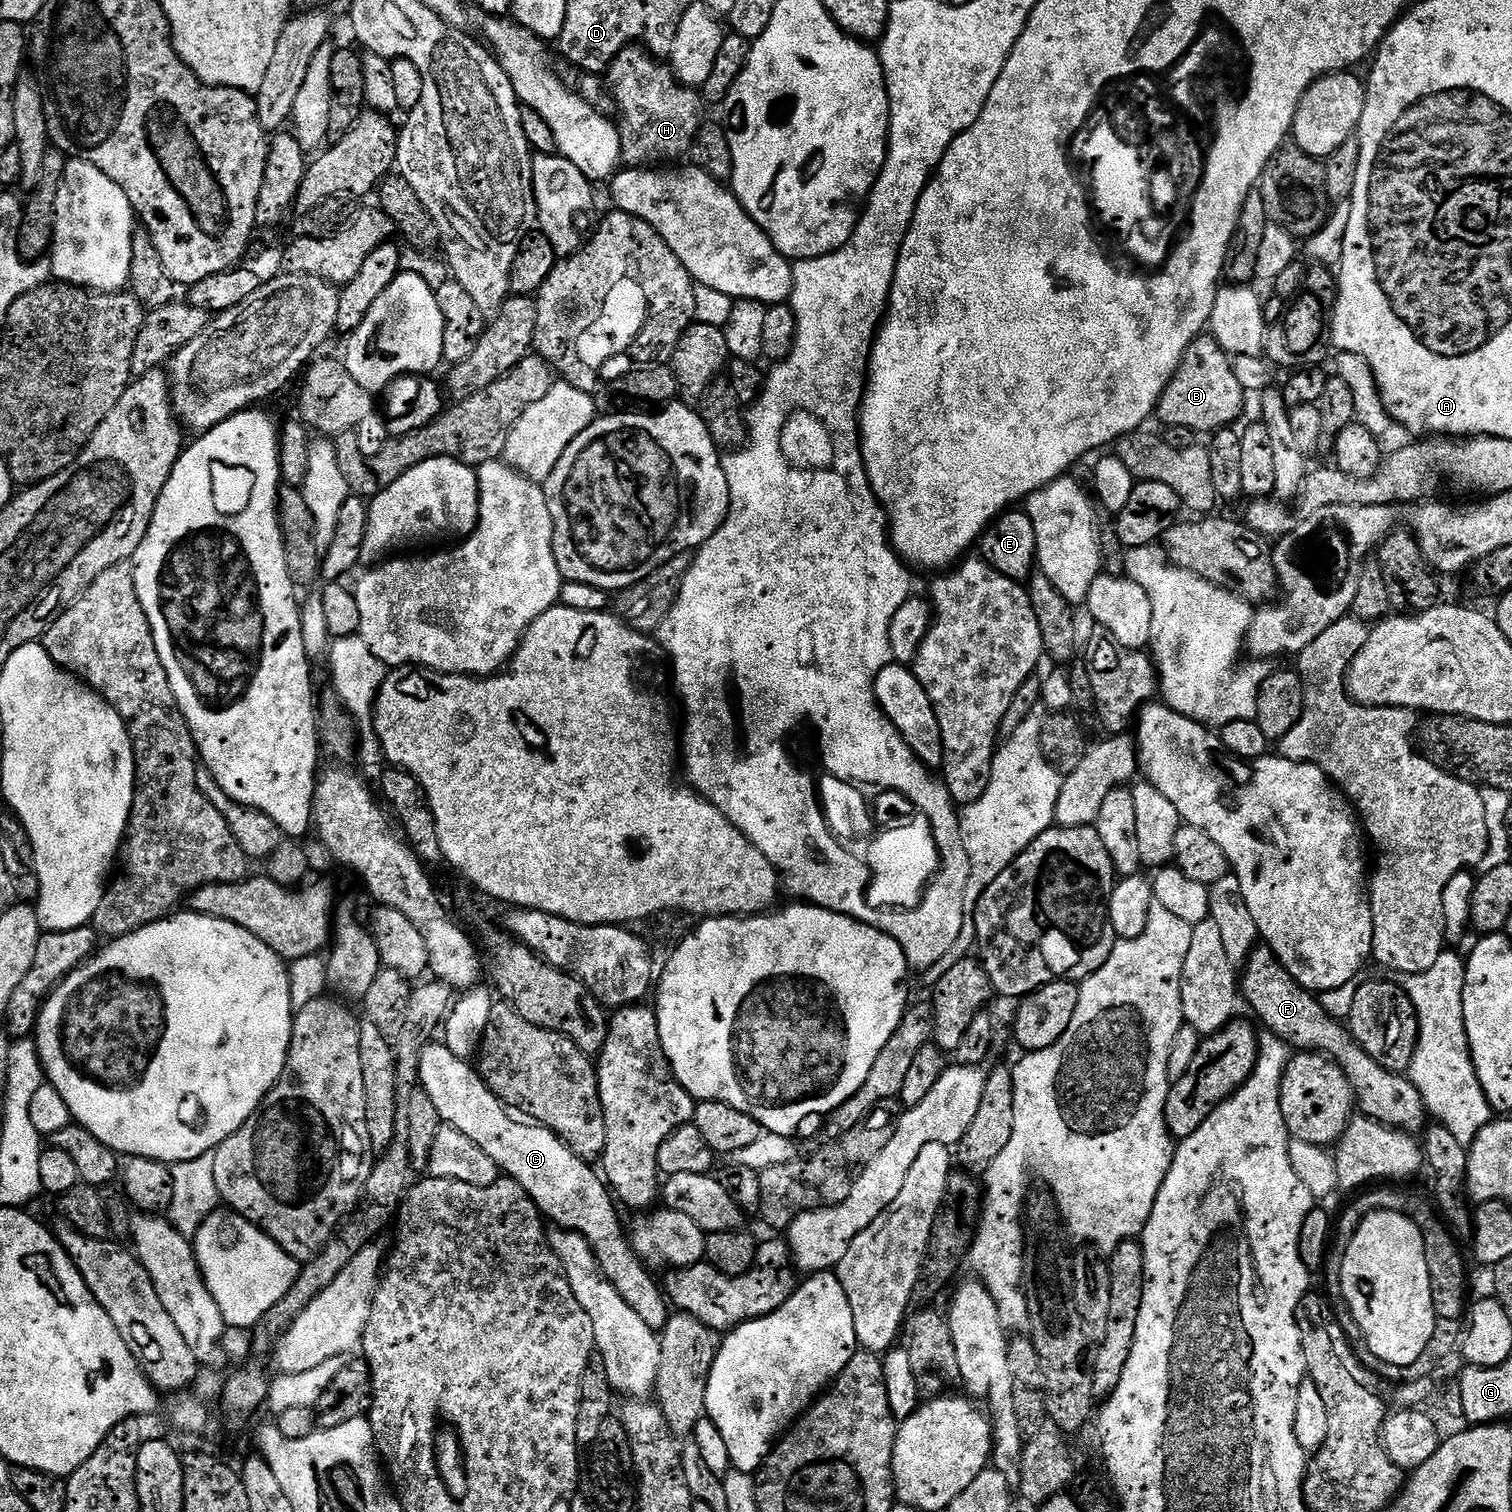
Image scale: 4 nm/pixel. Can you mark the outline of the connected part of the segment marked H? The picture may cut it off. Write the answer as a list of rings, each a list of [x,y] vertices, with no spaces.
[[[643,46],[626,47],[616,55],[614,62],[609,66],[606,84],[610,89],[611,99],[612,96],[616,99],[616,108],[620,111],[620,155],[625,165],[639,169],[645,166],[660,166],[665,163],[663,160],[676,162],[680,160],[679,156],[687,157],[691,153],[694,138],[706,120],[706,104],[697,89],[688,88],[677,80],[675,72],[667,63],[661,62]]]

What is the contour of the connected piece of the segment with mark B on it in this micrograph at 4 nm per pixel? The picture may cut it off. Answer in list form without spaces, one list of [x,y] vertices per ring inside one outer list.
[[[1201,334],[1197,336],[1194,342],[1184,352],[1182,362],[1178,370],[1170,378],[1166,390],[1162,394],[1160,403],[1156,406],[1155,415],[1160,416],[1161,425],[1173,428],[1174,426],[1186,426],[1198,434],[1211,434],[1220,428],[1226,428],[1235,425],[1236,419],[1244,412],[1244,399],[1246,393],[1242,382],[1238,382],[1238,377],[1234,375],[1234,366],[1232,357],[1217,342],[1211,334]]]

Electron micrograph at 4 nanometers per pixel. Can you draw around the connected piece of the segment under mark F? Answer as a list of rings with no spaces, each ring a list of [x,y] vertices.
[[[1258,946],[1254,949],[1243,965],[1239,985],[1243,1003],[1252,1007],[1253,1014],[1268,1027],[1265,1029],[1271,1035],[1277,1036],[1293,1049],[1319,1052],[1340,1065],[1363,1115],[1388,1128],[1399,1128],[1401,1132],[1420,1134],[1425,1131],[1430,1113],[1422,1094],[1412,1085],[1411,1079],[1399,1072],[1386,1070],[1373,1056],[1366,1054],[1351,1031],[1337,1017],[1329,1014],[1323,1003],[1285,970],[1271,948]]]

